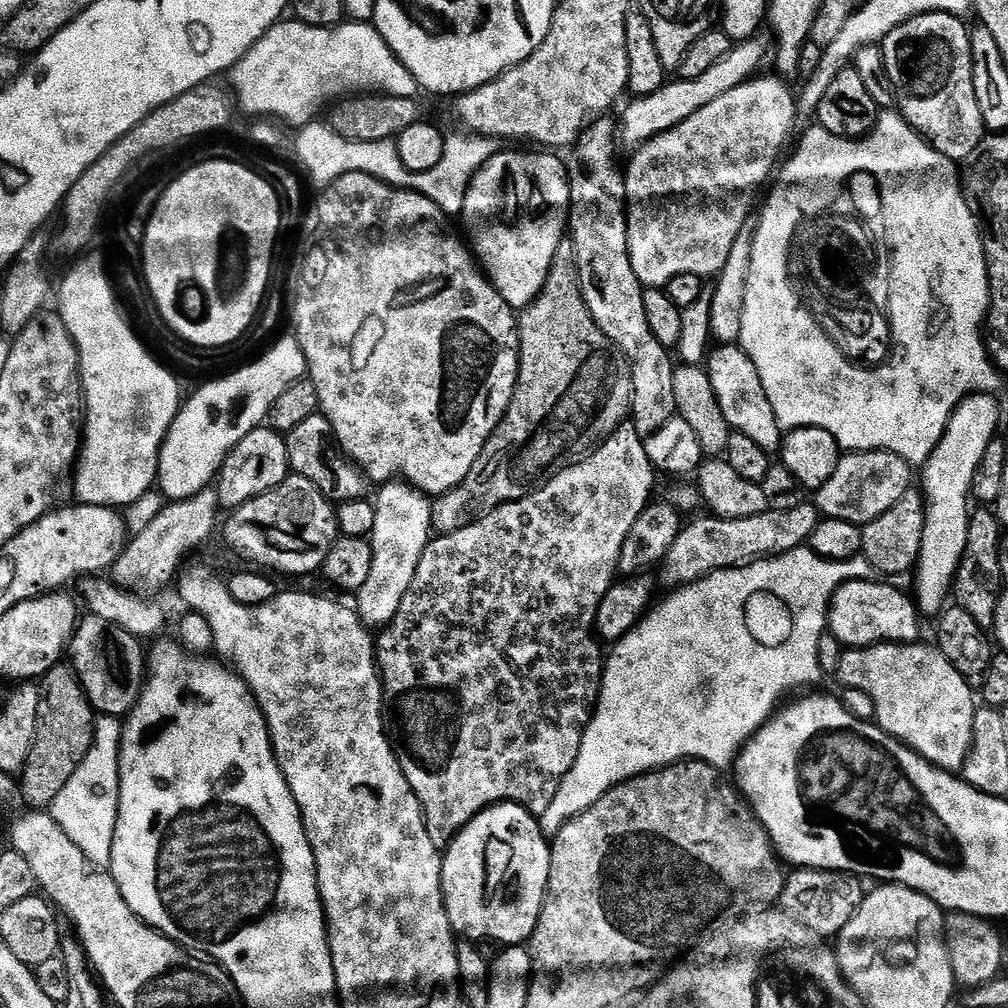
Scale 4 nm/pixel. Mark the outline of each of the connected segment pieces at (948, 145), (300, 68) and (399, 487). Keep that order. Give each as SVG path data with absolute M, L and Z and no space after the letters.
M927 12L921 16L910 18L906 22L902 22L894 30L890 30L890 34L882 42L884 49L884 57L886 58L886 74L890 74L890 82L892 89L896 95L895 111L903 116L907 124L910 125L917 134L924 137L928 141L928 145L934 150L938 150L938 154L942 154L946 158L950 158L953 162L967 161L976 155L977 146L983 142L986 135L984 127L984 119L982 118L982 110L978 110L978 98L974 94L974 70L972 69L972 38L970 35L969 25L964 25L965 21L958 16L952 16L948 12Z
M295 18L281 19L270 31L262 34L254 46L230 70L232 84L230 91L235 103L252 118L285 120L299 130L305 124L313 123L323 104L331 105L341 98L353 94L379 94L381 96L415 97L418 85L414 74L402 66L402 62L390 50L388 43L372 22L341 22L330 28L310 26Z
M404 480L388 481L379 487L378 496L374 498L375 518L374 530L372 531L371 548L374 550L373 565L370 566L370 575L366 578L366 583L356 593L354 608L363 621L365 627L384 628L391 624L398 610L401 608L402 598L410 588L410 583L418 570L422 554L429 541L432 539L432 503L431 499L418 491L415 487Z

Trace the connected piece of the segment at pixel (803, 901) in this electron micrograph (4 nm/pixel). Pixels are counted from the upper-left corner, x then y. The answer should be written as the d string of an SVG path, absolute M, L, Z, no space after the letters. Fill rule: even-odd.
M801 868L785 879L783 911L825 938L835 937L854 918L864 901L866 888L857 877L846 872L821 872L818 868Z

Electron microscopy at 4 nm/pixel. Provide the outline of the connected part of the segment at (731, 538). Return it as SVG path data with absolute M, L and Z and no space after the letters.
M812 502L794 506L794 510L769 508L767 512L754 514L754 518L724 520L720 516L704 514L701 520L692 520L689 524L687 521L681 527L678 538L674 538L674 546L670 546L662 565L664 580L668 584L676 584L672 586L687 586L704 579L711 572L739 568L753 560L781 556L795 548L803 548L821 519Z

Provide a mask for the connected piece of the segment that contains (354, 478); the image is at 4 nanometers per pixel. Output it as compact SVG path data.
M317 414L306 418L306 422L294 426L294 430L286 433L288 441L288 466L295 475L302 478L310 478L314 486L332 501L333 505L339 506L351 500L363 500L369 495L370 481L364 475L364 470L357 464L353 464L343 449L337 443L336 435L332 432L332 426L323 414Z

